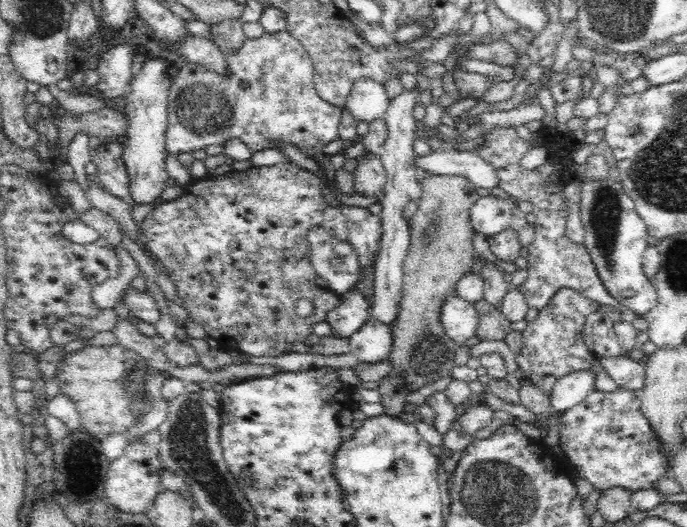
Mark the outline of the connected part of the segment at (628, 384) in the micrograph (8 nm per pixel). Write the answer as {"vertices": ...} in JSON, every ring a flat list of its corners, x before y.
{"vertices":[[604,356,598,358,601,366,614,379,614,382,626,390,641,390,645,384,646,365,631,356]]}

